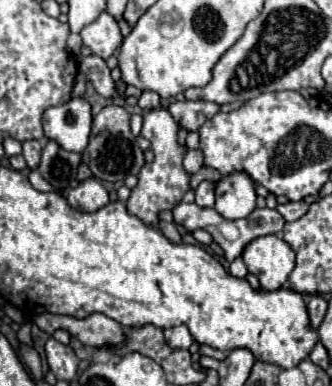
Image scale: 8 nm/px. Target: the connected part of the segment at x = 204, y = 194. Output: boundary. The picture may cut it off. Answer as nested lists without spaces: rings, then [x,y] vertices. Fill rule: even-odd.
[[[201,181],[195,189],[195,203],[199,207],[213,207],[215,205],[215,185],[211,181]]]

